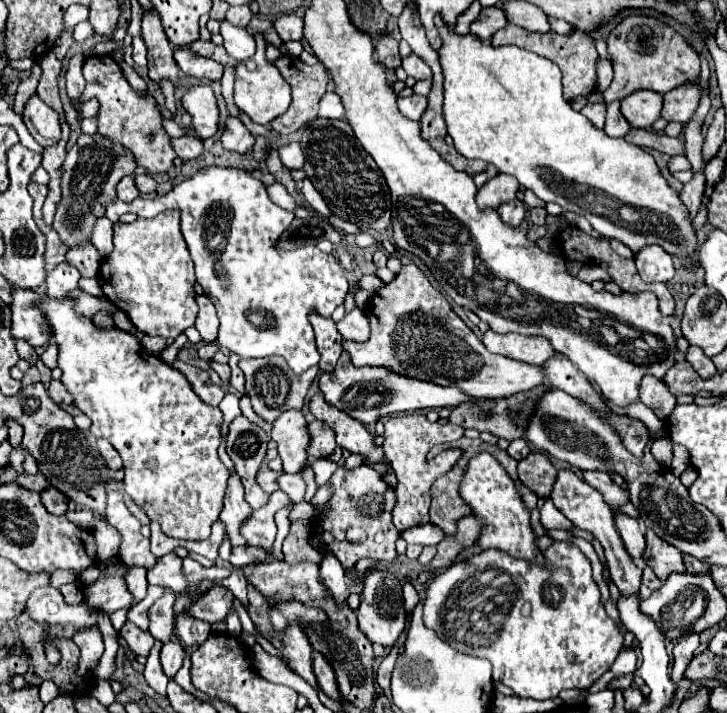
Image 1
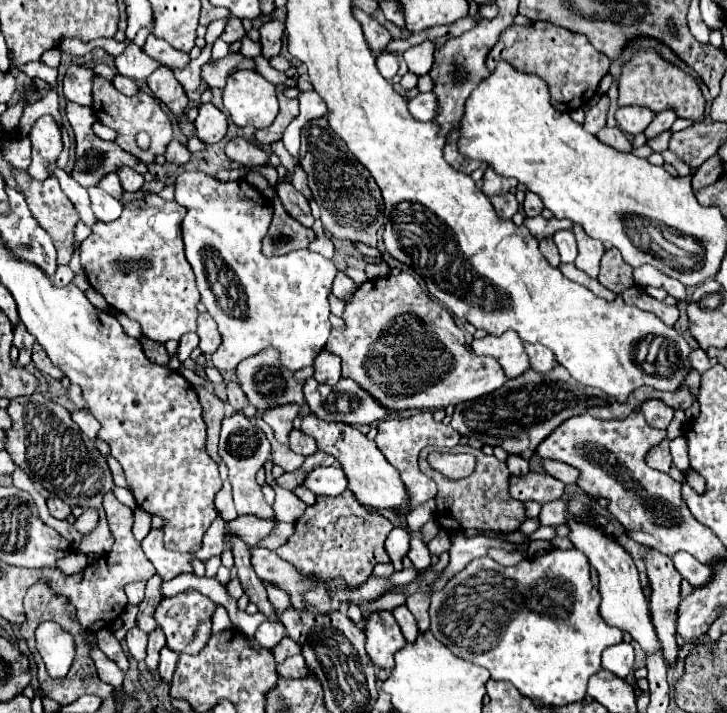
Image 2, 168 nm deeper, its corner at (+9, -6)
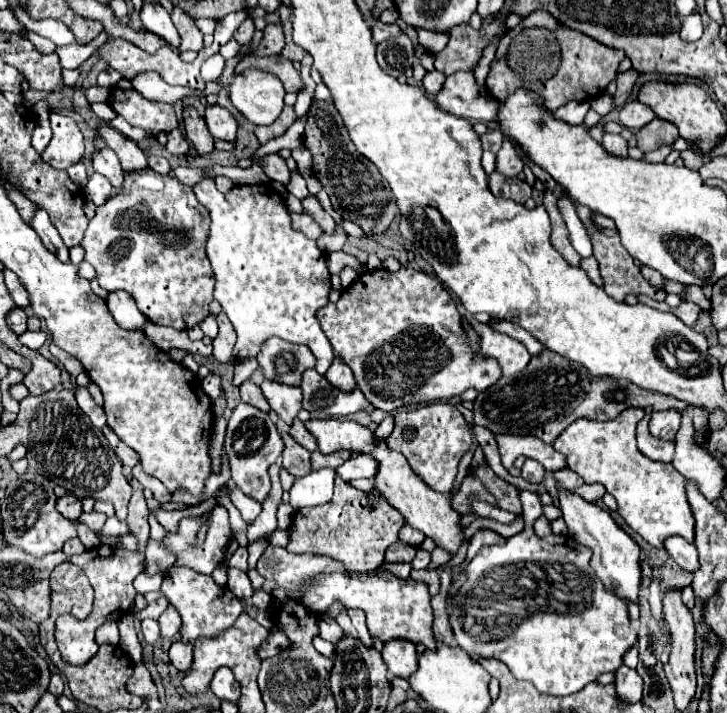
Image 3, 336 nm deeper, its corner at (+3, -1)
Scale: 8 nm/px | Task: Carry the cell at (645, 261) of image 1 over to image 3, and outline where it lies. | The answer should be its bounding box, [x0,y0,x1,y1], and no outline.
[684,285,710,311]

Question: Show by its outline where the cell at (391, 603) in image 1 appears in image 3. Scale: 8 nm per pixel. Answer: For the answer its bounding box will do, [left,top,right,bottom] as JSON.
[382,639,418,679]

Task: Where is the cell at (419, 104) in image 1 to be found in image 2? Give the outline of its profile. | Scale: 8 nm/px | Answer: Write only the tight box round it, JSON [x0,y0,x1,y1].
[408,92,438,122]

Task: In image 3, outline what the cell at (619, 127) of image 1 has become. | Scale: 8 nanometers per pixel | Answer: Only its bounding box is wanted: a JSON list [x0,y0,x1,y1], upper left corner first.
[602,133,628,157]

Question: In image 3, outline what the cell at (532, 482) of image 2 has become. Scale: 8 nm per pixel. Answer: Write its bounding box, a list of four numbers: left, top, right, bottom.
[554,469,584,491]

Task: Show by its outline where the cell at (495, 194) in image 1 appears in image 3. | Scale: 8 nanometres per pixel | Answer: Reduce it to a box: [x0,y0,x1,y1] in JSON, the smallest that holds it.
[496,141,524,177]

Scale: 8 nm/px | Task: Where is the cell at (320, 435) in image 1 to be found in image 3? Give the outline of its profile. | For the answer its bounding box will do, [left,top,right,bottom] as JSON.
[290,419,318,451]

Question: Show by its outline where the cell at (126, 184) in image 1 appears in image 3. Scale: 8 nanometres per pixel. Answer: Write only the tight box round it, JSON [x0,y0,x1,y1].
[94,147,124,189]

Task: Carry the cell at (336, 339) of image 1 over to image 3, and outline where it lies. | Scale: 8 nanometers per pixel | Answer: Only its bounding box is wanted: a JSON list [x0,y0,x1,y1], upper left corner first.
[326,357,356,391]

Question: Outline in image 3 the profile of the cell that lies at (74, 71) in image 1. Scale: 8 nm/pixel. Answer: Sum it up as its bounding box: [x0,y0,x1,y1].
[148,155,170,175]

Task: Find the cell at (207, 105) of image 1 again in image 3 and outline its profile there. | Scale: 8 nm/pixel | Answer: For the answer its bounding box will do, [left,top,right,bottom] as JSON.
[204,105,236,141]

